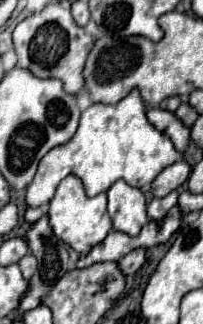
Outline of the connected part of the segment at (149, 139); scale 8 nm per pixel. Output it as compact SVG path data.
M131 91L117 105L95 103L81 113L79 129L75 131L75 135L65 145L51 149L41 159L37 175L27 187L25 199L29 207L47 205L53 199L61 179L65 179L69 173L77 175L83 181L89 197L107 191L119 179L127 181L131 187L141 189L145 185L151 185L165 167L177 163L179 159L181 153L175 151L171 139L145 119L145 105L139 91Z

